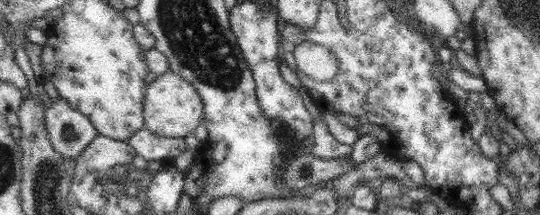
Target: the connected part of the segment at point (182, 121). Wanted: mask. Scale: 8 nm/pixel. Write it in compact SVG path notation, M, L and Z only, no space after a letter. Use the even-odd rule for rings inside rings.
M170 71L152 81L150 90L146 93L144 116L146 128L152 133L160 134L160 137L184 138L204 123L205 104L202 103L197 88L189 80Z

